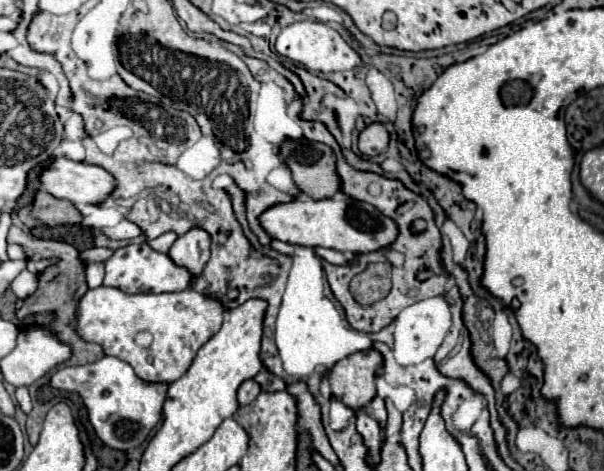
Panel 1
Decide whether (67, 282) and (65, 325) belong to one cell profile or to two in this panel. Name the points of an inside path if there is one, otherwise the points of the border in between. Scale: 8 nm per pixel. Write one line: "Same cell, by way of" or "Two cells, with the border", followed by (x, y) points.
Same cell, by way of (59, 303)

